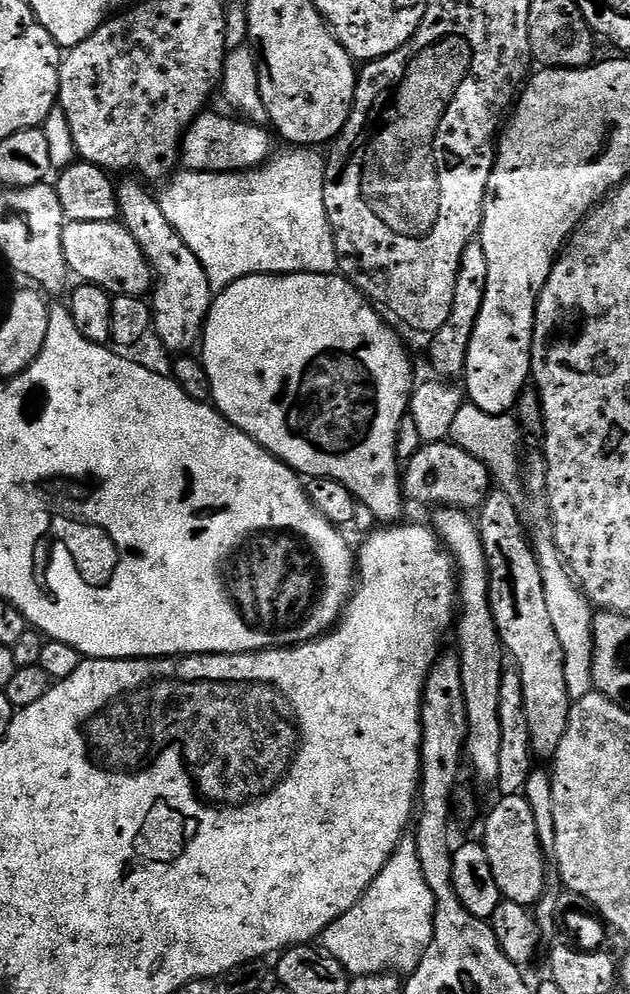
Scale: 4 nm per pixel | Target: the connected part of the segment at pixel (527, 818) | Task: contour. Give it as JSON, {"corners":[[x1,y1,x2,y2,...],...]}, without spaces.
{"corners":[[521,794,500,796,497,801,484,824,482,843,486,850,486,858,490,858,490,867,494,869,494,878,498,882,501,897,518,906,531,909,539,904,549,887,550,860,542,850,542,842,538,838,538,825,534,823,534,810,530,810,528,799]]}

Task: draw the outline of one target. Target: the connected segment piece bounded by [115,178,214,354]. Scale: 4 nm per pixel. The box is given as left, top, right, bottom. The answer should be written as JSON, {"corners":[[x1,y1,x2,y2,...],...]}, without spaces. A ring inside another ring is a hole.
{"corners":[[124,178,115,185,116,210,119,223,138,242,148,265,152,267,154,287,150,293,152,306,152,327,154,336,164,343,168,352,188,354,192,347,201,343,204,324,208,320,208,311,212,309,214,293,206,278,206,270,202,270,202,262,194,258,194,250,182,242,178,230,166,222,166,214,162,214,162,206,155,195,152,196,143,188,145,185,136,178]]}

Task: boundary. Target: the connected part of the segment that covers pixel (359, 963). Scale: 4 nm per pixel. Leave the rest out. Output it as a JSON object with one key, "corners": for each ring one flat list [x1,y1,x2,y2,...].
{"corners":[[405,838,396,847,394,854,378,874,378,878,374,878,374,882,362,894,360,901,350,906,350,910,346,910,342,918,330,922,330,926,326,926,326,930,318,940,323,951,329,952,348,971,349,977,411,974,422,962,434,938,435,913,436,899,434,894,430,894,430,886,426,886,426,878,422,878,422,862,418,862,418,846,415,839]]}

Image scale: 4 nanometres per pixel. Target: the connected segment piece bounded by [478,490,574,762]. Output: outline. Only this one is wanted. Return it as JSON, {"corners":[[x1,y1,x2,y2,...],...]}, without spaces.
{"corners":[[503,490,489,492,486,502,478,510,480,541,488,567,488,605,494,614,498,626,500,643,514,663,515,671,522,678,522,702,526,710,526,726,530,726,530,746,533,757,551,761,562,742,562,734,568,729,568,719,574,701,566,694,566,666,562,645,558,643,558,634,554,634,554,625,550,623,550,613,546,607,546,590,542,590,542,574,538,570,536,555,530,543,526,524,520,521,517,501]]}

